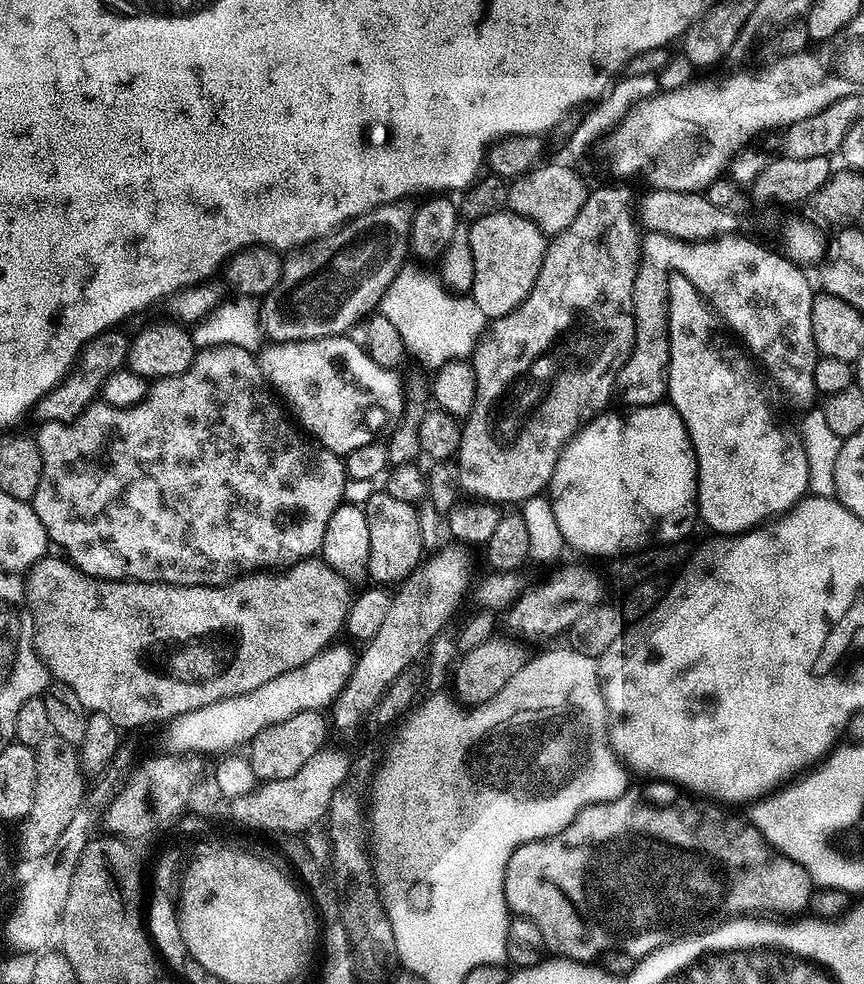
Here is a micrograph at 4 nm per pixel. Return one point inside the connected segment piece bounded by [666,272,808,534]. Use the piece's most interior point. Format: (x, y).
(749, 471)

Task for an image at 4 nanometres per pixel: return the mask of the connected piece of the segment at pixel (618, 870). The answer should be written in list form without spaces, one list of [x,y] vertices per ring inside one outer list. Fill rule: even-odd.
[[[625,794],[614,798],[610,802],[602,802],[601,804],[591,804],[581,810],[574,818],[574,822],[570,822],[570,826],[566,826],[566,830],[562,830],[556,836],[551,836],[545,840],[535,840],[534,842],[526,842],[522,846],[518,846],[518,850],[514,850],[514,854],[510,858],[510,862],[506,866],[506,874],[504,875],[504,897],[508,903],[509,913],[513,917],[521,920],[529,920],[534,922],[534,926],[538,926],[538,931],[542,933],[545,939],[547,951],[553,957],[562,960],[578,960],[581,962],[596,962],[600,959],[600,953],[608,952],[612,948],[622,950],[626,954],[634,957],[648,956],[654,950],[658,950],[668,941],[677,939],[685,930],[691,929],[695,920],[704,920],[707,916],[720,916],[716,918],[739,918],[749,914],[800,914],[809,907],[811,902],[811,894],[814,889],[810,874],[806,874],[806,870],[802,870],[802,866],[798,866],[798,862],[794,862],[790,858],[786,858],[775,848],[771,848],[764,835],[754,827],[747,819],[744,820],[740,816],[731,816],[731,811],[725,810],[719,803],[705,802],[700,798],[688,798],[692,800],[684,800],[681,804],[668,804],[665,808],[655,808],[652,804],[647,804],[644,800],[639,800],[633,794]],[[552,882],[558,884],[560,894],[566,898],[566,902],[570,904],[564,916],[558,916],[558,920],[552,924]],[[584,898],[590,904],[588,908],[584,908]],[[580,912],[594,912],[600,916],[600,922],[582,922],[580,918],[576,918]]]

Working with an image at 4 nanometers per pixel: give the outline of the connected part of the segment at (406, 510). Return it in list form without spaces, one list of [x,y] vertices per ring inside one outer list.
[[[380,490],[363,505],[366,522],[370,526],[370,558],[368,576],[376,586],[399,586],[425,559],[424,532],[420,529],[417,505],[390,498],[386,490]]]

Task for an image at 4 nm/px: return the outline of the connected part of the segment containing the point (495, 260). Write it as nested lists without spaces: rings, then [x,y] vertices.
[[[499,210],[486,214],[485,217],[471,221],[469,227],[470,248],[473,250],[474,280],[470,295],[478,310],[489,321],[497,320],[499,316],[510,314],[530,294],[534,282],[538,278],[538,270],[542,270],[544,255],[548,249],[546,234],[534,222],[522,218],[511,210]]]

